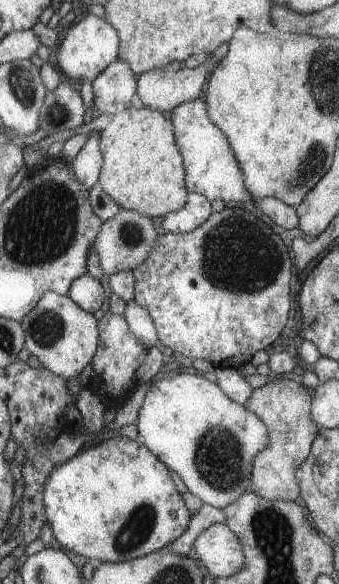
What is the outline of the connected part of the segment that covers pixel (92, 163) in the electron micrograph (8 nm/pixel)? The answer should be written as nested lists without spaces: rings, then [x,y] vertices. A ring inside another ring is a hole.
[[[91,130],[87,134],[85,144],[73,158],[75,180],[79,180],[88,190],[98,182],[102,166],[101,152],[99,152],[100,132]]]

